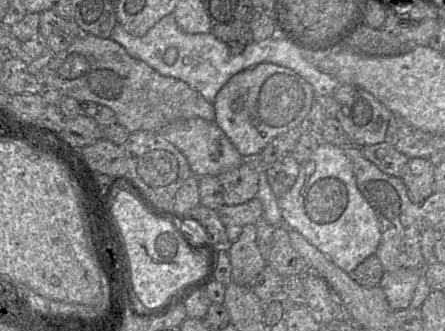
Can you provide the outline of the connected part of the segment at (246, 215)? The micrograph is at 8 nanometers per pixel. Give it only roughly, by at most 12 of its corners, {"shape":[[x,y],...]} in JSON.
{"shape":[[257,197],[217,211],[227,243],[237,240],[245,225],[263,218]]}

